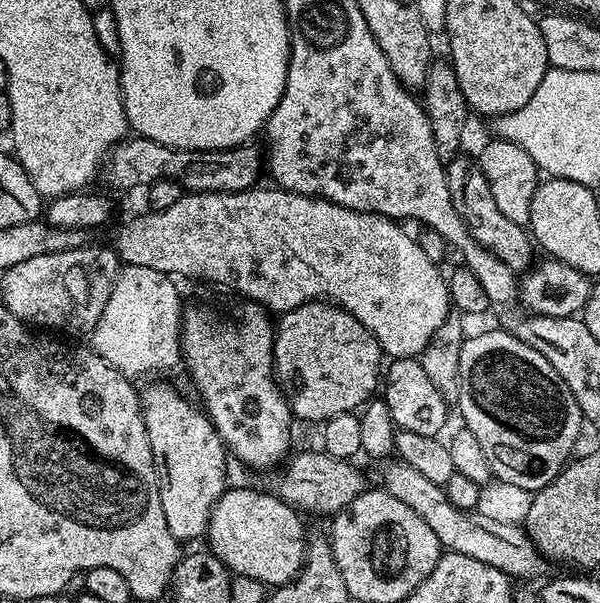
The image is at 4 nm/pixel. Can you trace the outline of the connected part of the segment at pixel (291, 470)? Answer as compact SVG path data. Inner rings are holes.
M322 449L303 451L300 455L295 453L270 476L272 479L269 490L300 513L313 511L331 517L337 511L344 511L361 492L368 490L366 477L354 467L355 465L346 459L328 455Z

